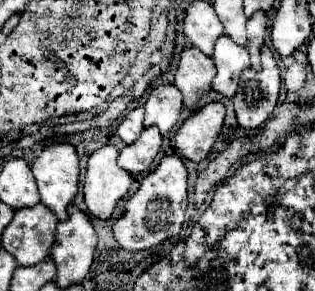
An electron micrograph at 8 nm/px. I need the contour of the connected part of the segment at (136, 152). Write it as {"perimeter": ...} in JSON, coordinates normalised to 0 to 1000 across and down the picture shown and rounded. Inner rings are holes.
{"perimeter":[[[498,433],[460,440],[429,495],[416,495],[378,522],[371,564],[390,584],[403,584],[410,598],[460,591],[473,577],[473,564],[486,557],[486,543],[498,536],[505,509],[511,509],[511,460],[505,460]]]}

